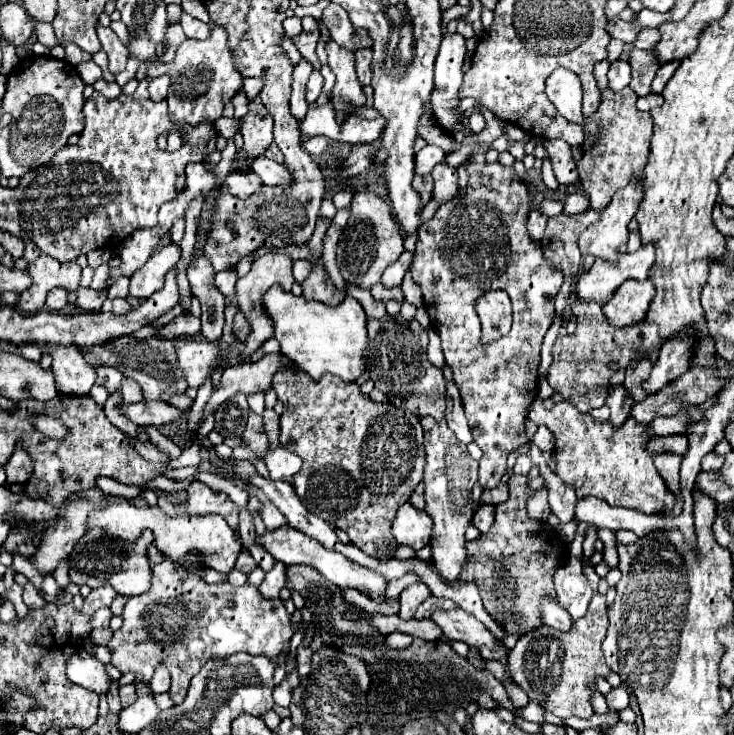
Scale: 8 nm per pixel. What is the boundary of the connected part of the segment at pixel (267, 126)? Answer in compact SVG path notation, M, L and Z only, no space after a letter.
M263 109L259 115L247 115L247 117L241 118L241 129L240 132L244 139L245 147L245 159L239 161L237 157L231 161L231 171L245 171L249 173L251 171L251 165L257 157L263 157L267 147L273 143L273 119L271 115Z

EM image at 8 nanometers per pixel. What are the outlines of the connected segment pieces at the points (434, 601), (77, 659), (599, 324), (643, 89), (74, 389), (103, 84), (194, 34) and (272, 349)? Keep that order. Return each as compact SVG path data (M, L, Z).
M430 595L417 609L414 618L422 620L431 617L431 613L436 609L452 610L457 609L457 604L450 599L437 598Z
M79 651L69 659L67 677L73 683L77 683L77 685L81 685L81 687L85 687L85 689L89 689L89 691L93 691L97 695L109 693L111 681L113 681L107 675L103 663L99 659L95 659L95 657L91 657L85 651Z
M575 301L571 305L571 313L577 321L577 329L573 335L559 335L555 345L553 345L553 363L547 371L547 381L549 385L553 387L555 393L563 395L565 401L573 403L575 407L579 407L581 413L589 413L591 409L597 409L597 407L603 407L605 405L605 399L607 399L607 391L609 391L609 377L619 371L619 369L625 369L629 363L635 363L637 359L651 359L651 361L657 361L657 355L659 355L659 347L657 343L657 327L649 327L649 323L639 323L637 327L625 327L625 329L619 329L619 327L613 327L609 323L605 323L605 315L601 311L601 305L597 303L581 303L581 301Z
M631 49L629 57L627 57L629 65L631 65L631 83L629 87L641 97L641 95L649 95L651 89L651 81L659 69L655 55L651 55L651 51L639 51L639 49Z
M59 345L53 351L53 373L57 381L57 389L63 395L89 395L97 373L95 367L89 365L77 345Z
M99 79L97 83L93 83L93 87L95 87L95 91L103 93L103 95L105 95L105 97L109 97L109 99L113 99L115 95L119 95L119 93L121 93L121 87L119 87L115 81Z
M183 13L183 17L181 17L181 27L183 27L185 35L191 39L207 39L209 37L209 25L187 13Z
M267 339L267 343L263 343L253 355L251 355L251 361L257 361L261 359L265 353L279 353L279 347L277 347L277 339Z

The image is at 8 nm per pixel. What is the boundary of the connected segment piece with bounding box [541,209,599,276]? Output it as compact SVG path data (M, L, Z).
M587 209L581 215L551 217L541 239L545 259L562 270L563 267L571 267L570 271L563 271L565 276L577 275L582 265L579 236L585 231L585 227L589 227L597 219L599 213L593 209Z

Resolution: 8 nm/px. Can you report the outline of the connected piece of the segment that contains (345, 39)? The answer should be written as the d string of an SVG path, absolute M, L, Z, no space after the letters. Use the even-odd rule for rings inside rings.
M331 3L323 11L323 23L325 23L325 27L331 33L331 39L339 47L345 47L349 51L357 51L357 49L365 49L365 47L373 45L373 41L369 39L369 35L365 35L363 31L357 31L357 29L351 27L349 17L345 15L343 7L337 7L337 5Z

